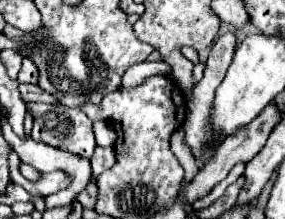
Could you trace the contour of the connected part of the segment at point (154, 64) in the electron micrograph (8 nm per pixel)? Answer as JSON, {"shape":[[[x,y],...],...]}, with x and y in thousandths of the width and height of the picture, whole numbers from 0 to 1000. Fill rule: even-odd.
{"shape":[[[505,279],[505,288],[477,288],[477,297],[463,297],[442,324],[428,379],[449,388],[449,397],[470,397],[470,388],[498,379],[526,342],[596,342],[596,297],[575,288],[575,279]]]}

